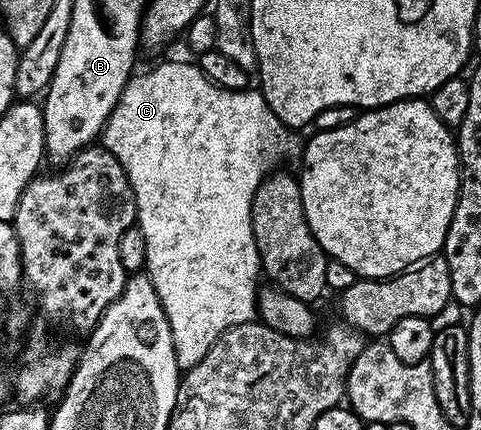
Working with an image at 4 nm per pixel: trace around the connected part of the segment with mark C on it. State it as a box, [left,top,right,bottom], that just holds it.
[103,61,303,370]

